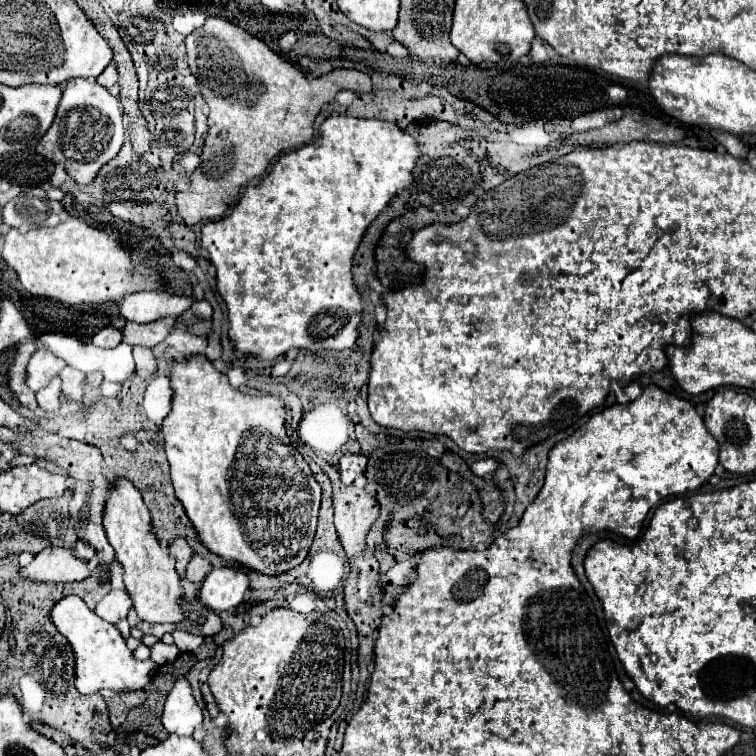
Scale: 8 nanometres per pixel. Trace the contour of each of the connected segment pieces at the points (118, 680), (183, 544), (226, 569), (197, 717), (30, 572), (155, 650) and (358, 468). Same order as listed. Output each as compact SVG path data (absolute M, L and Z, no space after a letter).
M70 595L58 601L52 609L52 621L58 631L70 641L76 657L76 687L84 695L112 691L112 693L130 693L142 691L154 679L156 663L152 659L140 661L126 647L126 639L116 625L100 619L80 597Z
M176 537L176 539L170 543L168 551L170 551L170 555L176 559L176 571L178 571L180 575L184 575L186 565L188 565L188 561L190 561L190 557L192 557L192 549L190 549L188 541L186 541L184 537Z
M224 565L208 573L200 589L200 601L214 611L228 611L242 603L250 579L242 567Z
M180 677L174 683L174 689L168 693L166 707L162 713L162 725L168 733L192 735L194 727L202 723L202 709L192 697L192 687L186 677Z
M46 547L42 549L28 567L22 569L22 577L32 581L82 581L90 577L90 563L74 555L68 547Z
M158 641L156 645L152 645L152 659L158 663L158 665L162 665L162 663L168 663L168 661L172 661L172 659L176 659L176 655L180 653L180 649L172 643L172 645L166 645L166 643L162 643L162 641Z
M346 453L342 459L340 459L340 477L342 477L342 483L344 485L350 485L360 473L366 471L366 455L356 455L356 453Z

